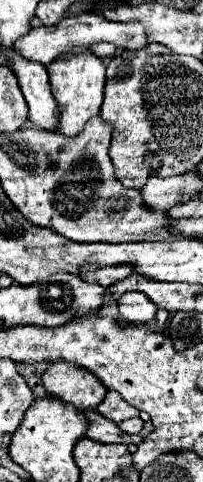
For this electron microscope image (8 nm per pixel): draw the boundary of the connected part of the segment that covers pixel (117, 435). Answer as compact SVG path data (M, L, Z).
M88 411L86 415L90 419L86 437L90 437L92 441L98 441L98 443L122 443L122 445L130 445L130 443L138 445L142 441L140 435L124 433L114 421L108 421L106 417L100 417L96 411Z

